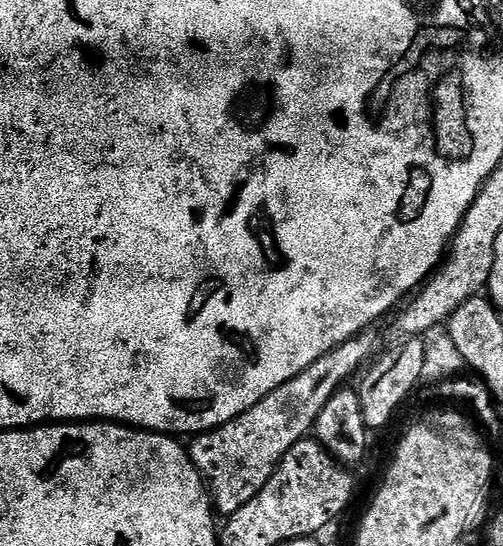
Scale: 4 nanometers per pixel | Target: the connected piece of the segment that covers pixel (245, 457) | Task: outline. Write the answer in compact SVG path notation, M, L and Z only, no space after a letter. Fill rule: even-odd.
M372 333L355 335L298 373L298 377L286 381L286 385L278 385L278 389L262 397L258 405L246 409L246 413L234 421L205 431L191 440L192 464L204 476L215 510L221 516L230 517L238 513L242 505L249 503L264 488L286 452L315 428L318 413L322 413L326 401L330 401L332 394L349 382L348 378L360 366L363 368L373 358L375 347L376 339Z

